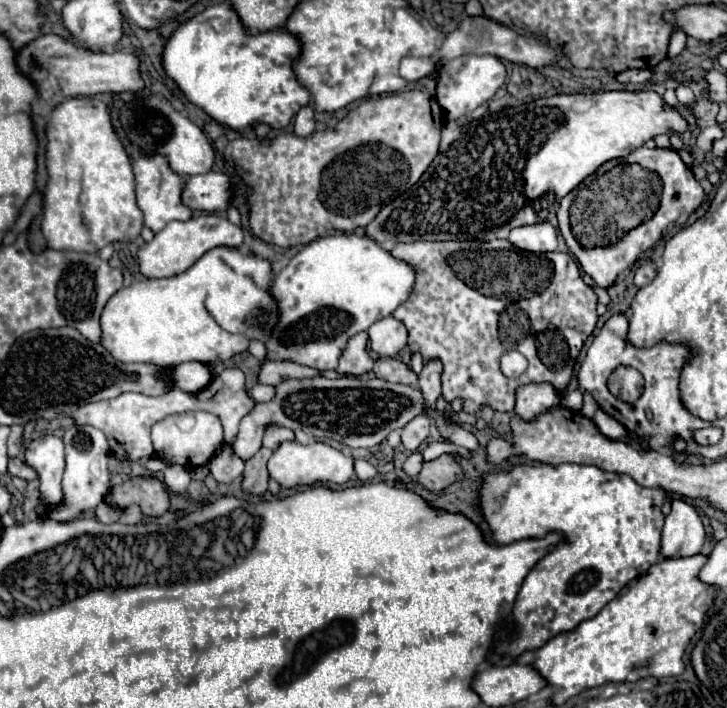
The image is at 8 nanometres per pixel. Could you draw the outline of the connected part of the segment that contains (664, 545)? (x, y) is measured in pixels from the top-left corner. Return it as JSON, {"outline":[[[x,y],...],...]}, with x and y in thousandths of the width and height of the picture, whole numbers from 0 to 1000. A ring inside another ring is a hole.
{"outline":[[[930,703],[924,709],[924,723],[916,729],[916,740],[908,763],[911,788],[941,788],[963,780],[968,768],[968,743],[957,720],[944,709]]]}

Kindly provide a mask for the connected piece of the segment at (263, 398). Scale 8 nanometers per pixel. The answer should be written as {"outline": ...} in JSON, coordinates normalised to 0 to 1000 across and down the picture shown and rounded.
{"outline":[[[355,542],[355,545],[347,551],[347,562],[349,562],[352,568],[369,568],[369,565],[377,562],[377,556],[380,556],[380,548],[374,548],[374,545],[360,545],[360,542]]]}

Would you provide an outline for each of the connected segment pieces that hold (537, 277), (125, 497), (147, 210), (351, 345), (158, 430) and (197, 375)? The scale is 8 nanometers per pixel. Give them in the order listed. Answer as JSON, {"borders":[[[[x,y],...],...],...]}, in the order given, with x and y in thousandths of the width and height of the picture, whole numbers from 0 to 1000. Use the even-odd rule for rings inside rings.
{"borders":[[[[575,339],[575,342],[567,342],[567,345],[545,345],[536,359],[558,373],[564,373],[572,384],[572,398],[564,410],[564,418],[556,429],[550,429],[539,446],[545,452],[550,452],[558,466],[561,466],[561,492],[567,500],[578,500],[583,506],[583,514],[589,514],[591,508],[602,506],[611,517],[608,528],[605,528],[605,537],[608,537],[608,562],[613,568],[622,568],[627,562],[635,565],[635,579],[644,582],[644,585],[652,585],[657,582],[663,573],[674,573],[685,582],[704,582],[707,579],[707,568],[710,568],[710,551],[715,545],[724,545],[724,542],[732,542],[732,540],[757,540],[765,551],[776,551],[787,534],[787,525],[790,525],[790,514],[795,508],[795,500],[801,494],[801,486],[806,483],[806,477],[817,469],[820,463],[820,452],[823,452],[823,444],[820,444],[820,415],[814,412],[812,404],[803,401],[801,390],[798,390],[798,381],[795,381],[795,373],[792,367],[779,359],[779,356],[748,356],[748,359],[732,359],[732,356],[724,356],[724,353],[715,353],[710,350],[707,345],[702,345],[699,339],[674,339],[674,342],[666,342],[666,339],[619,339],[619,342],[583,342],[583,339]],[[696,494],[715,494],[726,511],[729,511],[729,520],[713,531],[713,534],[696,534],[688,523],[688,503],[696,497]]],[[[179,675],[176,681],[157,686],[149,695],[146,709],[165,718],[190,712],[201,729],[220,729],[234,718],[231,695],[217,675]]],[[[190,220],[184,226],[184,251],[187,251],[187,285],[198,302],[198,319],[212,331],[220,328],[237,311],[261,311],[264,297],[248,288],[248,249],[231,237],[226,220]]],[[[503,469],[490,472],[479,483],[479,492],[473,494],[473,503],[468,506],[462,525],[468,531],[498,531],[498,528],[509,525],[514,517],[514,508],[506,500],[503,489],[506,489],[506,472]]],[[[253,582],[237,585],[209,602],[212,638],[231,655],[248,655],[256,664],[275,661],[305,633],[305,599],[300,588],[289,582]]],[[[253,511],[239,520],[237,542],[253,554],[275,554],[292,540],[292,520],[278,511]]]]}

